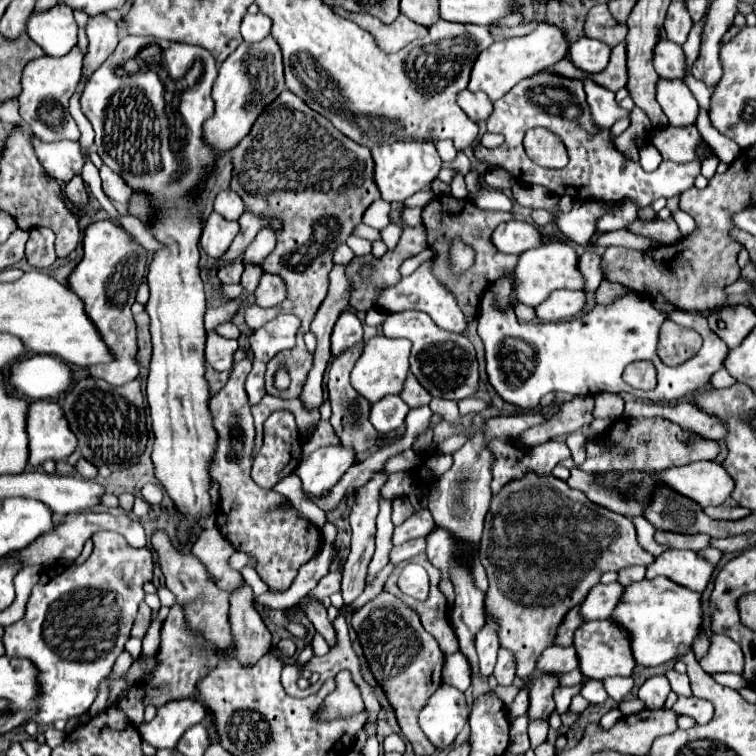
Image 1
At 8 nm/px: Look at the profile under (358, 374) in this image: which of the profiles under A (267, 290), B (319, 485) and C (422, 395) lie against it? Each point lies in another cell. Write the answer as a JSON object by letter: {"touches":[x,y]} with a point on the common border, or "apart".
{"A":"apart","B":"apart","C":{"touches":[404,382]}}

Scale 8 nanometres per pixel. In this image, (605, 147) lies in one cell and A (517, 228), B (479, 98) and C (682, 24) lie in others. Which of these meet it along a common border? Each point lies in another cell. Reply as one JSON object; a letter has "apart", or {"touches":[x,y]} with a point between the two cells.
{"A":"apart","B":{"touches":[491,111]},"C":"apart"}

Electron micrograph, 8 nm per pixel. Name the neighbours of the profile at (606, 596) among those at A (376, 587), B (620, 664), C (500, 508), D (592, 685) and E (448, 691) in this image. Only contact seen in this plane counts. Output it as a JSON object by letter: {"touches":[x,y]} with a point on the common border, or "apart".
{"A":"apart","B":{"touches":[597,619]},"C":{"touches":[588,592]},"D":"apart","E":"apart"}

